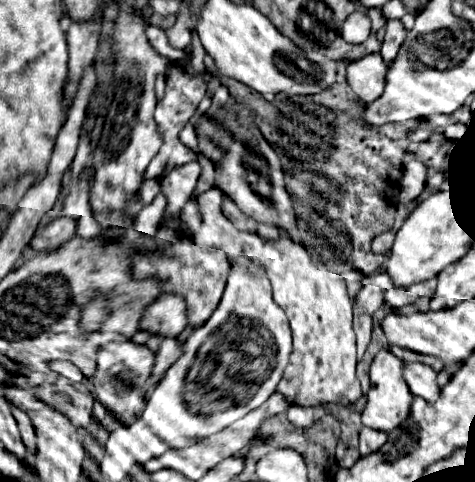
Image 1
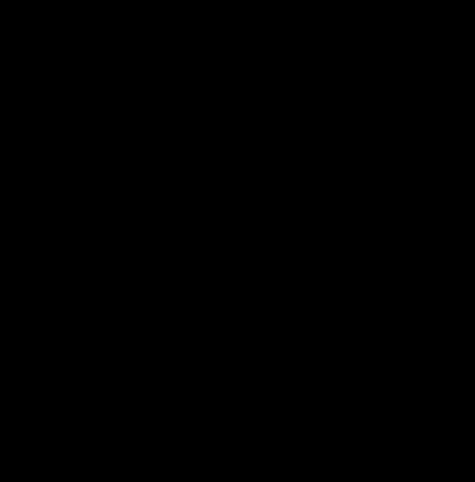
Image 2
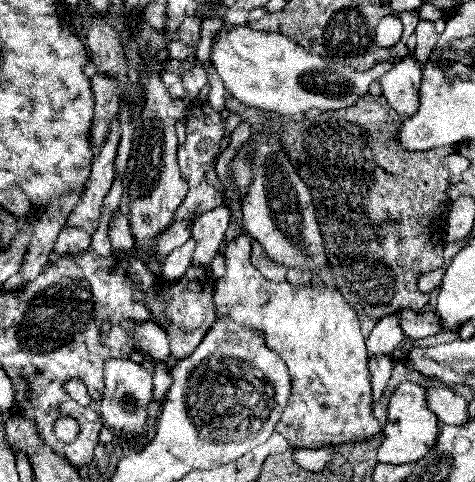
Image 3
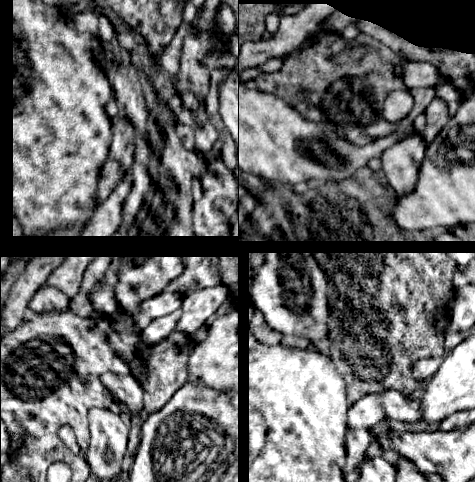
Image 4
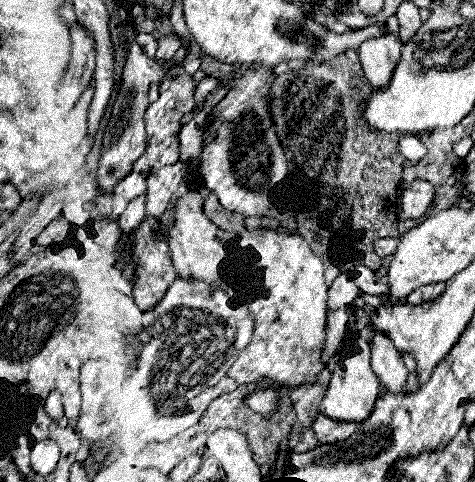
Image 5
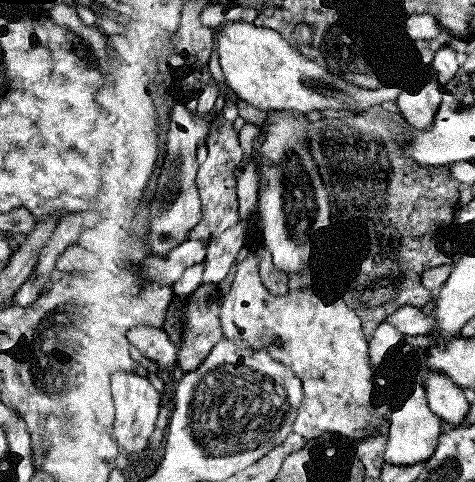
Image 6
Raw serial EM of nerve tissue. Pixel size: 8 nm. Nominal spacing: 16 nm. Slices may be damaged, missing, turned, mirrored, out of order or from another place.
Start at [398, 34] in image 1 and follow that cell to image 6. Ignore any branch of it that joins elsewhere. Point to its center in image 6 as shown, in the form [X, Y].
[446, 63]

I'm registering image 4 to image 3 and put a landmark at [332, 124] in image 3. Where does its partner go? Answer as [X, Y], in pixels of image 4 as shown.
[332, 199]

